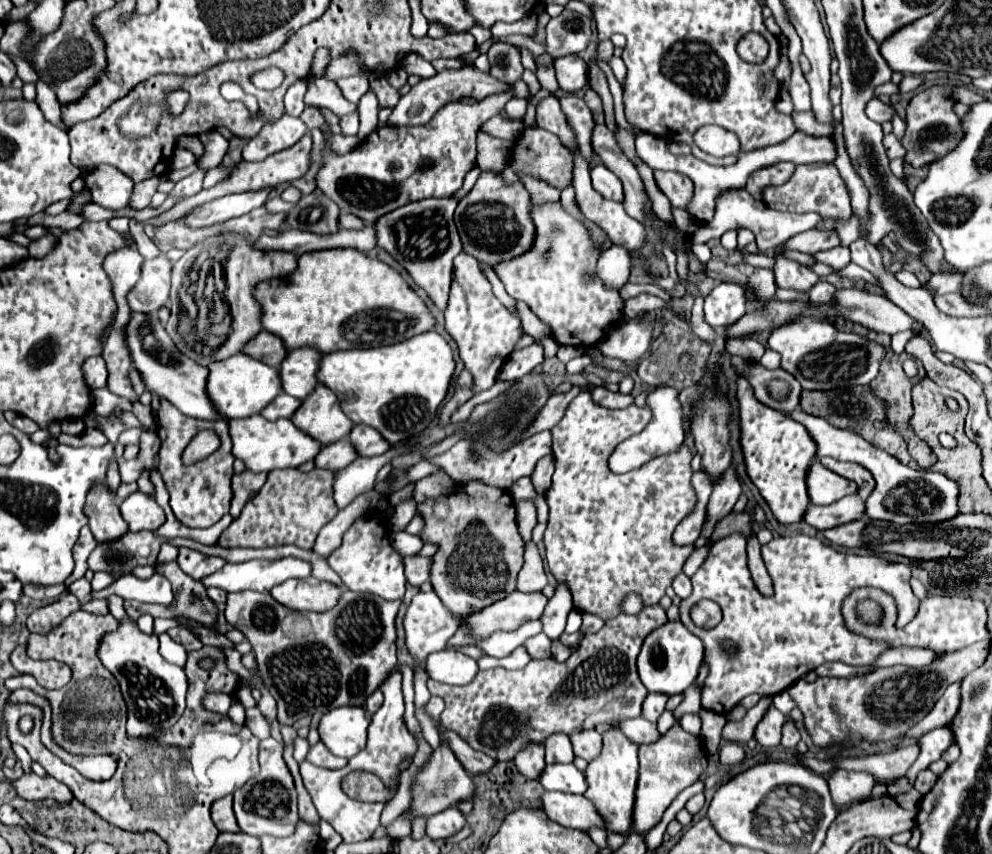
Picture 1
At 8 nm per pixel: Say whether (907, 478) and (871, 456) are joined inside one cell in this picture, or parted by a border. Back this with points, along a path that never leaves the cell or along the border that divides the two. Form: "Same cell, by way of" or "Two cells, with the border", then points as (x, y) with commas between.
Same cell, by way of (888, 465)

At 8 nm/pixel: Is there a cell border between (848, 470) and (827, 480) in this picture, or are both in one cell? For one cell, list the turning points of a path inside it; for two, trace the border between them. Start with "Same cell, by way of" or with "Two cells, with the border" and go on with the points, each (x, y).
Two cells, with the border (818, 459), (833, 473), (854, 481), (854, 484), (857, 486), (856, 494)

